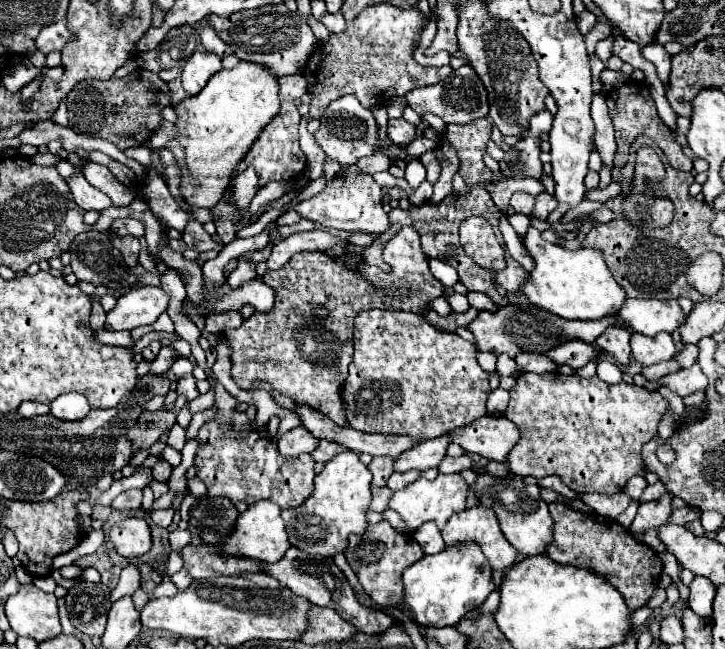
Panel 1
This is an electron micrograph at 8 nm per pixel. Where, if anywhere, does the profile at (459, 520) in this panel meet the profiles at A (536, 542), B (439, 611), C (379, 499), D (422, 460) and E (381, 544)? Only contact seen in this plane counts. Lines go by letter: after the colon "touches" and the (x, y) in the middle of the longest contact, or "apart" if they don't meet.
A: touches (500, 526)
B: touches (479, 546)
C: apart
D: apart
E: apart

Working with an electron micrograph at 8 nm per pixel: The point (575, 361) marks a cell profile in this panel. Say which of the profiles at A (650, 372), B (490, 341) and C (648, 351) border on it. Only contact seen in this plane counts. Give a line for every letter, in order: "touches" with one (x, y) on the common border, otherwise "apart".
A: apart
B: touches (569, 341)
C: apart

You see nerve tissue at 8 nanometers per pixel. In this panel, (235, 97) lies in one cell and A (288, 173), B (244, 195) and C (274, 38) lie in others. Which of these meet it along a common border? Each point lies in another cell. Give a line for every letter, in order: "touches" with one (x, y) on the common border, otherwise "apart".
A: touches (260, 131)
B: touches (223, 193)
C: touches (262, 66)

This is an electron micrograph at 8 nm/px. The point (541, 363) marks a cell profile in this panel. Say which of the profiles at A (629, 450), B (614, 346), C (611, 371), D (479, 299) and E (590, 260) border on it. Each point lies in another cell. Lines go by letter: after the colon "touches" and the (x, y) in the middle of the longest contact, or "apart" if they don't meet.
A: touches (537, 373)
B: apart
C: apart
D: apart
E: apart

